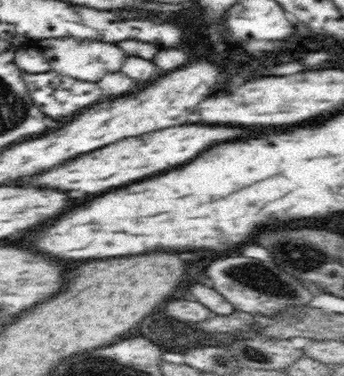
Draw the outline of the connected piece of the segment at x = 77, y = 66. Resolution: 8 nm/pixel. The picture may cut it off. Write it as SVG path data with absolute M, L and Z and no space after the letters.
M50 38L42 39L36 47L44 58L50 62L52 70L78 78L78 80L88 80L88 82L98 82L102 76L110 74L110 72L118 72L122 68L122 62L126 60L126 54L114 46L114 44L106 44L106 42L98 42L98 40L76 40L76 38Z

